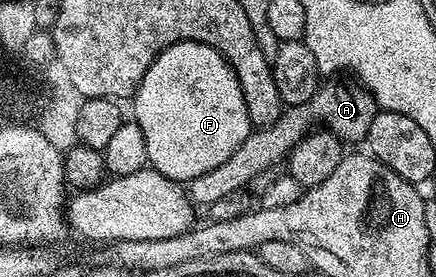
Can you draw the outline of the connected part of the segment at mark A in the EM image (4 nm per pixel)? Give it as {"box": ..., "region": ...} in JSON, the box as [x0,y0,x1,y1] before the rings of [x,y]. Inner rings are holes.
{"box":[188,78,380,206],"region":[[[338,78],[335,84],[323,83],[316,94],[307,104],[296,104],[287,107],[267,128],[254,128],[244,142],[216,170],[208,170],[208,174],[200,174],[200,178],[189,181],[188,195],[195,205],[209,206],[218,202],[226,194],[241,188],[249,189],[253,180],[261,172],[269,170],[273,164],[287,159],[290,149],[303,140],[306,133],[315,126],[321,126],[325,131],[331,132],[343,142],[349,140],[365,141],[368,130],[372,126],[372,118],[380,111],[378,103],[374,100],[374,93],[362,87],[357,82],[345,84],[345,79]]]}

